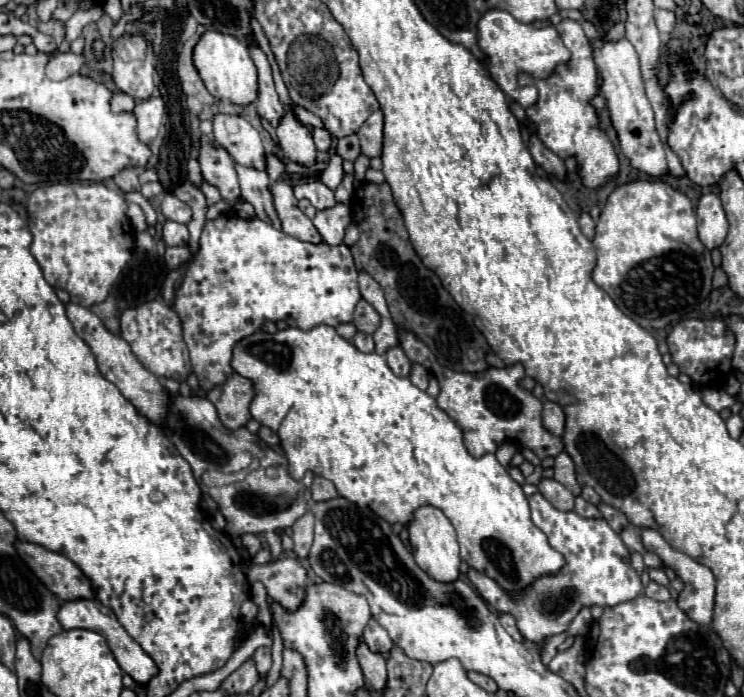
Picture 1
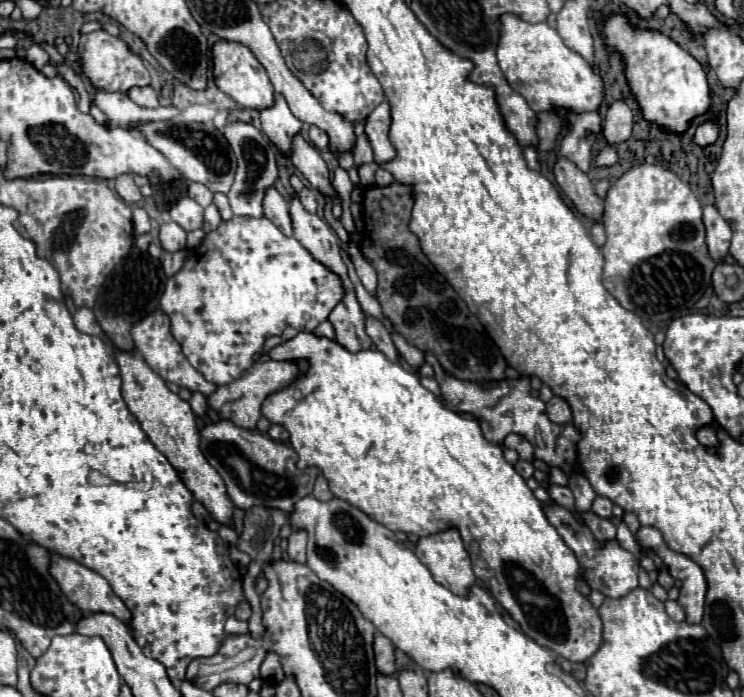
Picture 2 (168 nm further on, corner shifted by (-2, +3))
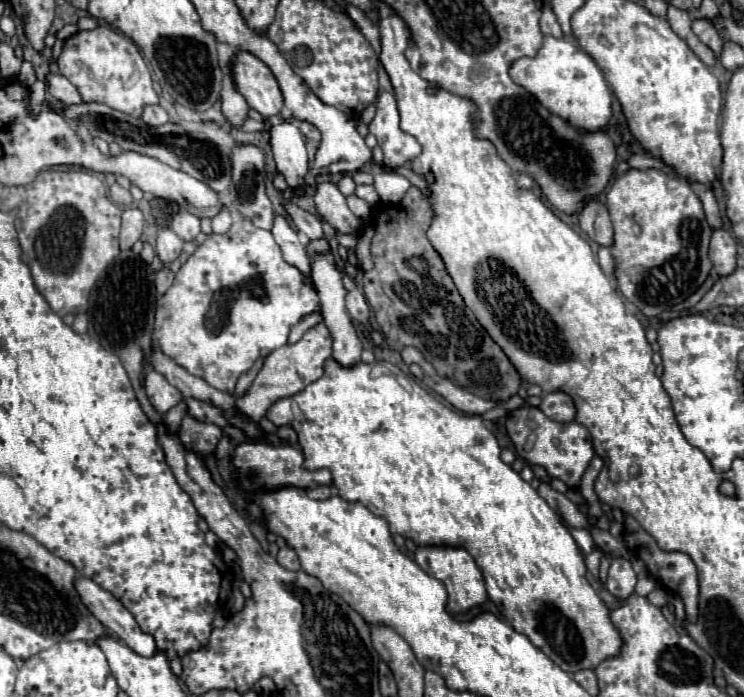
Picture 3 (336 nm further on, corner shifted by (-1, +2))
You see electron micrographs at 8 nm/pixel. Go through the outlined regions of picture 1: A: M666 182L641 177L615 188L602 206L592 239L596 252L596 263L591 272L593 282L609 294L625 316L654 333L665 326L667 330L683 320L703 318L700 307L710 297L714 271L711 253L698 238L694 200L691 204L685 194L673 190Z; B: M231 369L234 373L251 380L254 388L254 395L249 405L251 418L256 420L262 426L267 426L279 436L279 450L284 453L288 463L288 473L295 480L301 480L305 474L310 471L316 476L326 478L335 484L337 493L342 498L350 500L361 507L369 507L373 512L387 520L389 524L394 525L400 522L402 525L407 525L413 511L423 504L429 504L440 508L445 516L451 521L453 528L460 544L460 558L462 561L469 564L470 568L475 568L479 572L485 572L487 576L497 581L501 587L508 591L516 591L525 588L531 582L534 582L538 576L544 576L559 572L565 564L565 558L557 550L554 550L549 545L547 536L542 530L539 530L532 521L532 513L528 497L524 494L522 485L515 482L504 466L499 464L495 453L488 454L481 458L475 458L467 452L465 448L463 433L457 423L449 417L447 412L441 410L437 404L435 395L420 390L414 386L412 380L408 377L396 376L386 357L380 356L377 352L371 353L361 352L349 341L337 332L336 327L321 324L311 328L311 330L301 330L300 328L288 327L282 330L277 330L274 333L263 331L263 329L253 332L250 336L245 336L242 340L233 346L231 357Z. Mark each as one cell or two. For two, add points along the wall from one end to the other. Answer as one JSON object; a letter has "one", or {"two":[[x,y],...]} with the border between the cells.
{"A":"one","B":"one"}

